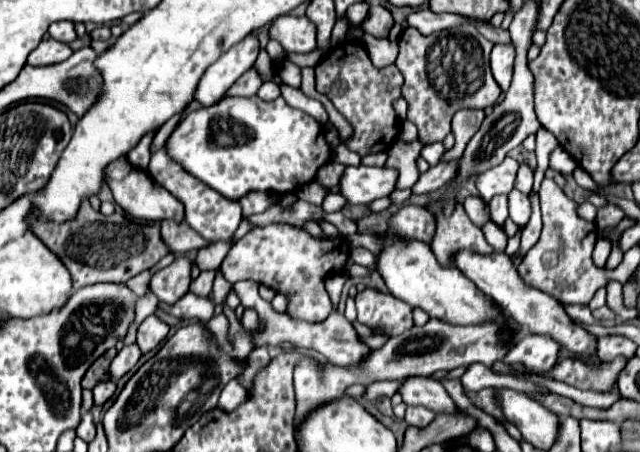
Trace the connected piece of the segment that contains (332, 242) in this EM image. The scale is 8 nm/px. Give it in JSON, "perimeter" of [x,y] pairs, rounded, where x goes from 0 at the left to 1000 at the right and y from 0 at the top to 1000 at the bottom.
{"perimeter":[[[434,491],[397,504],[369,540],[347,580],[347,602],[359,628],[372,619],[397,619],[450,659],[447,695],[475,712],[506,712],[519,690],[519,664],[509,646],[509,619],[538,597],[547,566],[547,540],[538,522],[494,527],[478,509]]]}

